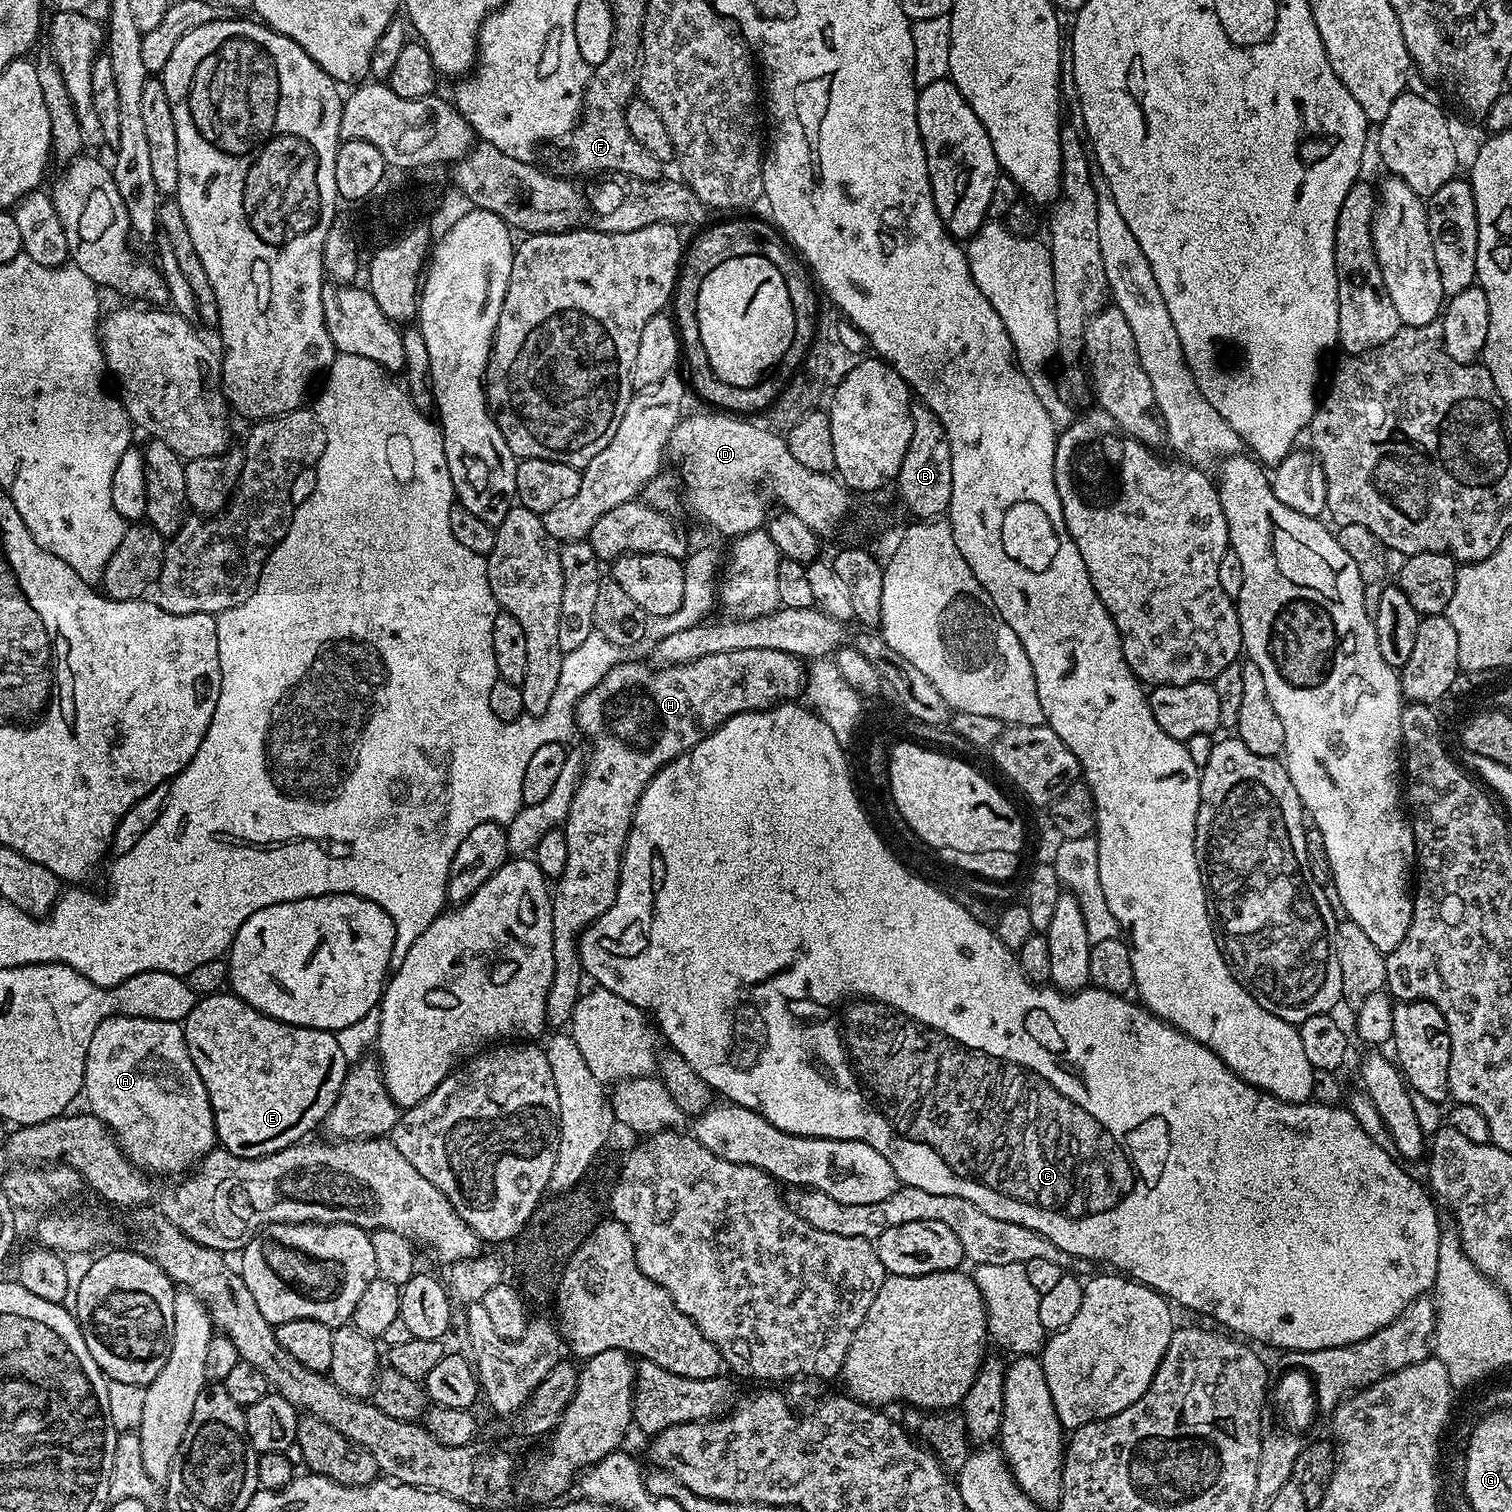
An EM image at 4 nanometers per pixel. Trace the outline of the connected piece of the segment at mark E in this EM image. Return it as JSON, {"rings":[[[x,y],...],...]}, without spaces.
{"rings":[[[224,990],[217,992],[214,996],[199,997],[190,1010],[190,1014],[184,1017],[182,1023],[184,1025],[186,1046],[190,1050],[190,1058],[198,1070],[198,1074],[206,1086],[206,1094],[210,1098],[219,1147],[226,1149],[230,1154],[234,1154],[238,1158],[262,1158],[283,1148],[289,1148],[292,1144],[301,1143],[307,1137],[304,1136],[307,1132],[312,1132],[315,1128],[319,1129],[323,1125],[324,1119],[328,1117],[329,1110],[334,1106],[334,1102],[342,1090],[342,1082],[346,1078],[350,1067],[350,1061],[342,1054],[341,1047],[338,1046],[335,1032],[307,1028],[306,1026],[294,1026],[281,1020],[275,1020],[258,1010],[254,1010],[254,1006],[242,1002],[238,997]]]}

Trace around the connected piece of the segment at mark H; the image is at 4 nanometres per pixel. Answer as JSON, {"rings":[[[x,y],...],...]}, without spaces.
{"rings":[[[734,650],[730,653],[710,654],[709,657],[675,667],[660,666],[655,670],[647,663],[644,665],[644,662],[632,663],[636,664],[615,664],[606,678],[602,678],[602,682],[576,704],[576,727],[588,735],[592,753],[587,753],[584,774],[562,825],[566,838],[566,870],[562,870],[562,878],[555,881],[552,892],[554,978],[546,998],[546,1018],[552,1026],[567,1025],[571,1021],[574,1006],[582,995],[579,978],[572,976],[572,967],[575,969],[578,964],[580,933],[599,916],[606,914],[610,906],[614,906],[620,885],[620,861],[624,858],[628,831],[632,828],[632,815],[636,803],[652,781],[653,774],[665,768],[683,752],[689,752],[695,744],[702,742],[702,738],[706,738],[716,728],[721,728],[730,718],[743,712],[763,712],[775,704],[799,701],[806,692],[805,661],[782,650]]]}

